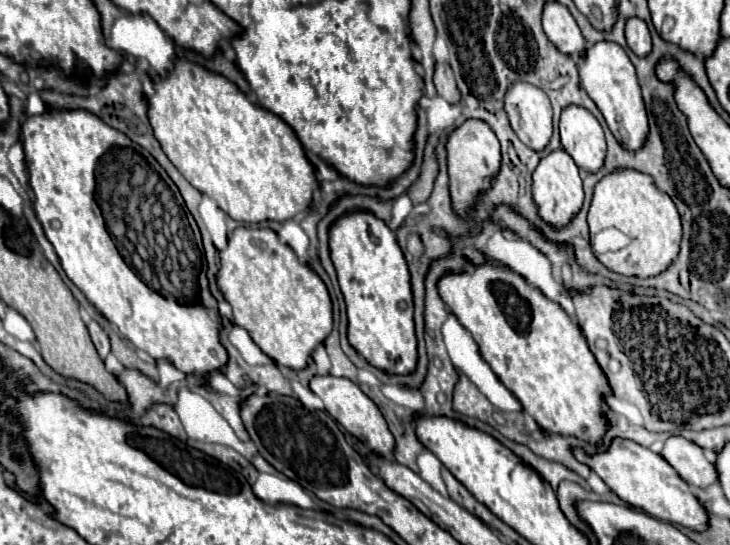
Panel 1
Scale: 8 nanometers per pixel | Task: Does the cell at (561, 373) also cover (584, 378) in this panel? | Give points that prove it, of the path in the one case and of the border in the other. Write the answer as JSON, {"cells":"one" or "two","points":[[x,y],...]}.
{"cells":"one","points":[[573,381]]}

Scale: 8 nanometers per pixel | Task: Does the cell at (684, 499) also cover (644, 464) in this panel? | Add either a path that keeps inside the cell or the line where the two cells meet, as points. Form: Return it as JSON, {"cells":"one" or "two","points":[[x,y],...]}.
{"cells":"one","points":[[674,496]]}

